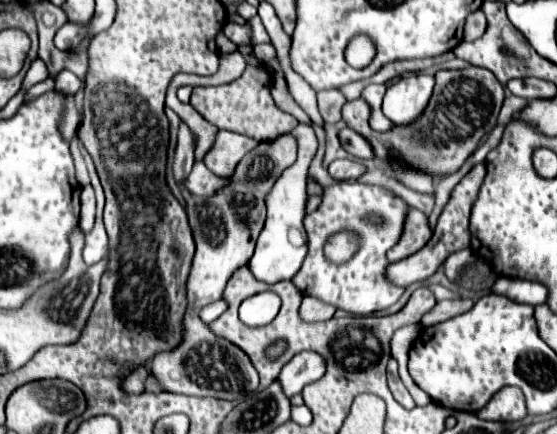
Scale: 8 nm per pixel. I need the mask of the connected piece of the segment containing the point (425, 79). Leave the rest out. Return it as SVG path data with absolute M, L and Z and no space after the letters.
M416 74L402 78L398 84L390 86L384 94L382 112L394 124L410 124L416 120L430 100L434 88L434 76Z

